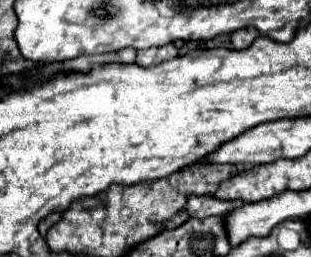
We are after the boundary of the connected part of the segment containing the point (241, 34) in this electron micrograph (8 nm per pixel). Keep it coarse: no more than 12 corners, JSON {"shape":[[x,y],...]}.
{"shape":[[256,28],[234,32],[232,46],[236,50],[248,48],[258,36]]}

